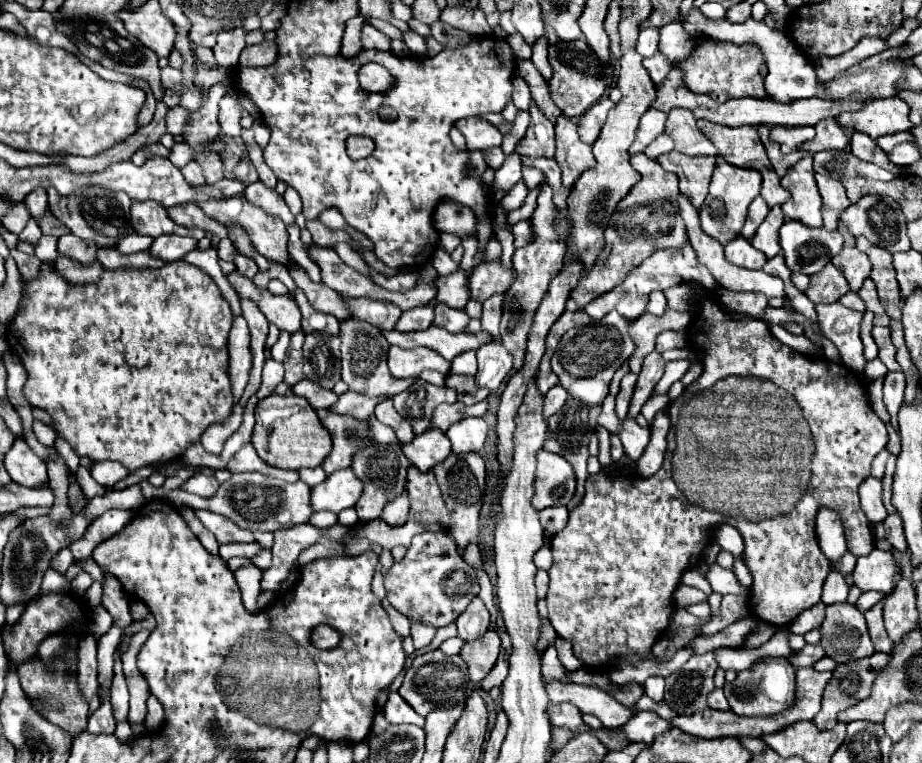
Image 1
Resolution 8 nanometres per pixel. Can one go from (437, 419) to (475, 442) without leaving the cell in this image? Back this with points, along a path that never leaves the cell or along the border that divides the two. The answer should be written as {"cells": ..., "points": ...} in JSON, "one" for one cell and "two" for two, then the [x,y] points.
{"cells":"two","points":[[446,433],[450,429],[450,426],[457,424],[458,422],[460,422],[460,420],[463,420],[464,418],[483,418]]}

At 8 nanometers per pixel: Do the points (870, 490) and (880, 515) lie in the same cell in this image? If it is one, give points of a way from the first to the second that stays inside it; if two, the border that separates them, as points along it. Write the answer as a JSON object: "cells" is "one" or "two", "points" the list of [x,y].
{"cells":"one","points":[[877,503]]}

